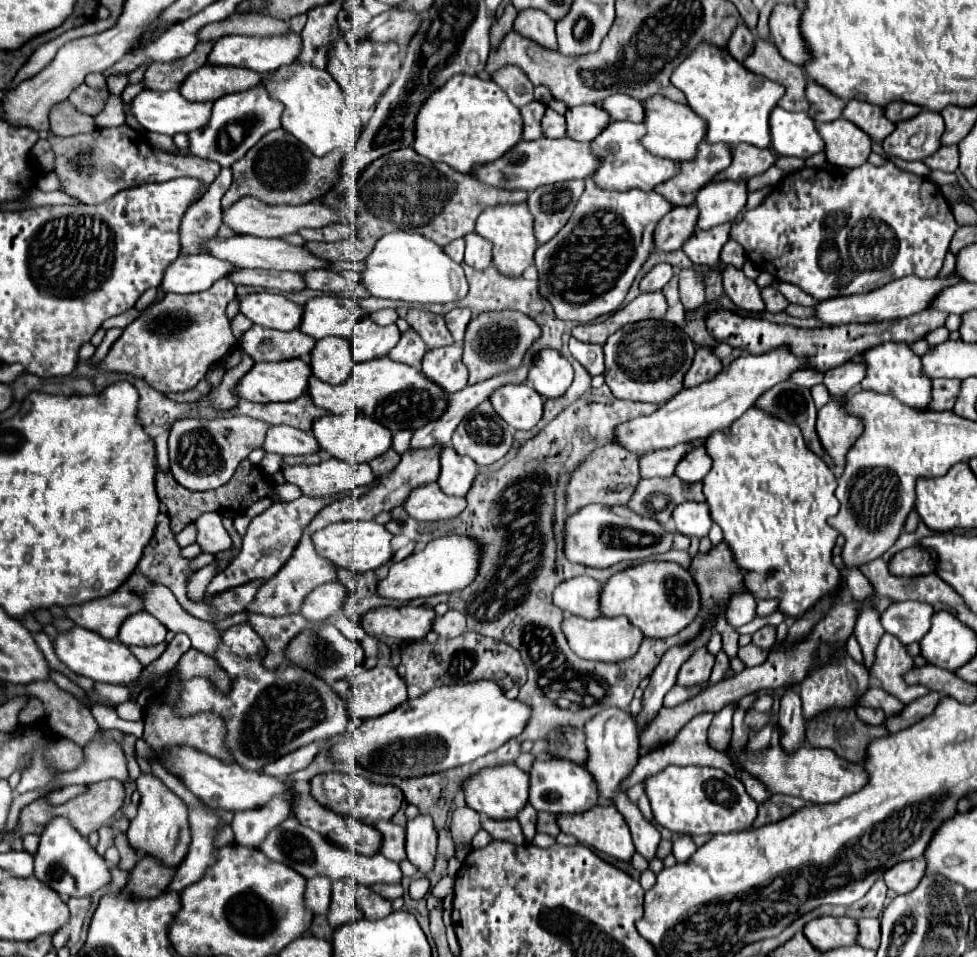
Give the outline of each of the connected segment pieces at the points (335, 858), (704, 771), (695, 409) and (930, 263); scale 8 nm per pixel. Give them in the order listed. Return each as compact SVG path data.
M294 816L286 818L278 828L274 828L274 832L270 832L270 836L262 842L260 850L264 854L268 854L272 860L280 860L284 864L288 864L290 868L294 868L298 874L302 874L306 880L314 878L314 876L326 876L330 880L340 880L340 878L354 878L358 884L364 886L372 886L372 884L400 884L402 872L400 866L394 860L388 860L382 854L376 856L360 856L356 852L346 852L346 848L338 848L334 844L330 844L324 836L320 836L318 832L302 826Z
M666 766L662 772L644 780L644 790L650 800L654 820L672 832L688 836L726 834L750 828L756 818L756 802L748 796L740 778L730 776L720 768Z
M786 348L760 356L744 352L744 356L732 360L732 364L724 368L714 380L700 384L698 388L682 390L678 396L674 396L674 400L666 402L650 416L640 416L616 426L616 444L632 454L642 456L664 448L674 448L676 444L692 444L696 440L708 438L714 432L728 432L732 422L738 420L768 388L788 380L790 372L800 370L802 366L804 360L794 358L794 354Z
M892 162L884 164L884 166L874 166L874 164L862 164L854 170L850 170L848 174L838 174L838 172L830 172L830 170L822 170L822 168L802 168L796 170L792 174L788 174L784 180L780 180L770 194L764 198L764 202L760 206L756 206L754 210L748 210L742 218L740 224L734 224L730 230L730 238L736 240L738 244L742 244L746 258L758 268L764 270L772 276L776 276L782 282L790 282L798 288L802 288L806 294L810 294L816 300L826 300L826 298L834 298L834 296L850 296L850 294L866 294L872 292L876 288L882 288L884 284L904 278L904 276L918 276L918 278L934 278L944 262L944 256L948 252L950 240L954 236L958 228L958 222L952 214L952 208L946 200L946 196L942 194L940 186L936 186L934 182L930 182L928 178L904 172L900 168L896 168Z

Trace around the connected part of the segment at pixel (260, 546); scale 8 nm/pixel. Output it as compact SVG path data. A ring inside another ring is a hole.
M300 496L298 500L292 502L274 502L268 510L264 510L262 514L258 514L256 518L252 518L248 532L242 540L242 550L240 554L228 564L226 570L222 570L220 574L214 576L214 580L208 584L206 588L206 596L212 596L216 592L246 584L250 580L268 580L272 578L292 556L296 544L300 542L300 536L306 528L306 524L310 524L310 520L316 516L316 512L320 512L326 504L330 504L334 498L330 500L322 500L322 498L308 498L308 496Z

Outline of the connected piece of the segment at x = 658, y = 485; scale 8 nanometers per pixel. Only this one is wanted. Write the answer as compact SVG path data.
M676 476L670 478L650 478L640 480L632 498L628 500L628 508L644 518L652 518L658 524L670 522L670 512L674 506L682 502L702 502L702 484L682 484Z

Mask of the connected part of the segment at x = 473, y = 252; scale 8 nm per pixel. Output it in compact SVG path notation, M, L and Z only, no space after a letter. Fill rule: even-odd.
M470 232L464 236L466 240L466 256L464 256L464 262L472 268L478 268L478 270L484 270L492 264L492 244L478 236L478 232Z

